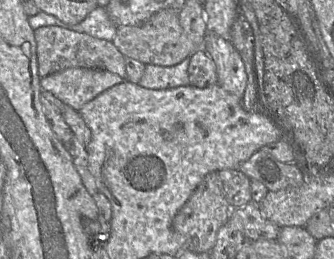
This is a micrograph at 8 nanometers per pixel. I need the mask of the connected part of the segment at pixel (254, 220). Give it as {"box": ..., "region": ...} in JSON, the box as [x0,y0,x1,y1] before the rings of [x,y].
{"box":[228,202,281,241],"region":[[[253,202],[241,208],[231,209],[228,220],[243,232],[248,241],[277,240],[281,228],[265,218],[258,204]]]}

